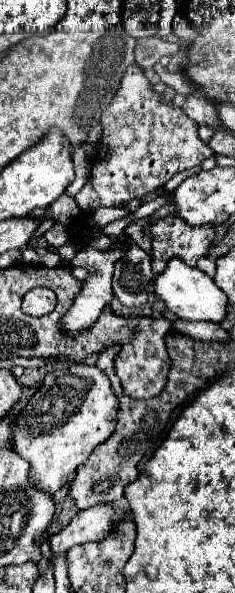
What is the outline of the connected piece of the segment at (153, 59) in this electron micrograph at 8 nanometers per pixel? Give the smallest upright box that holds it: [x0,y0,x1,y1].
[134,36,180,68]

